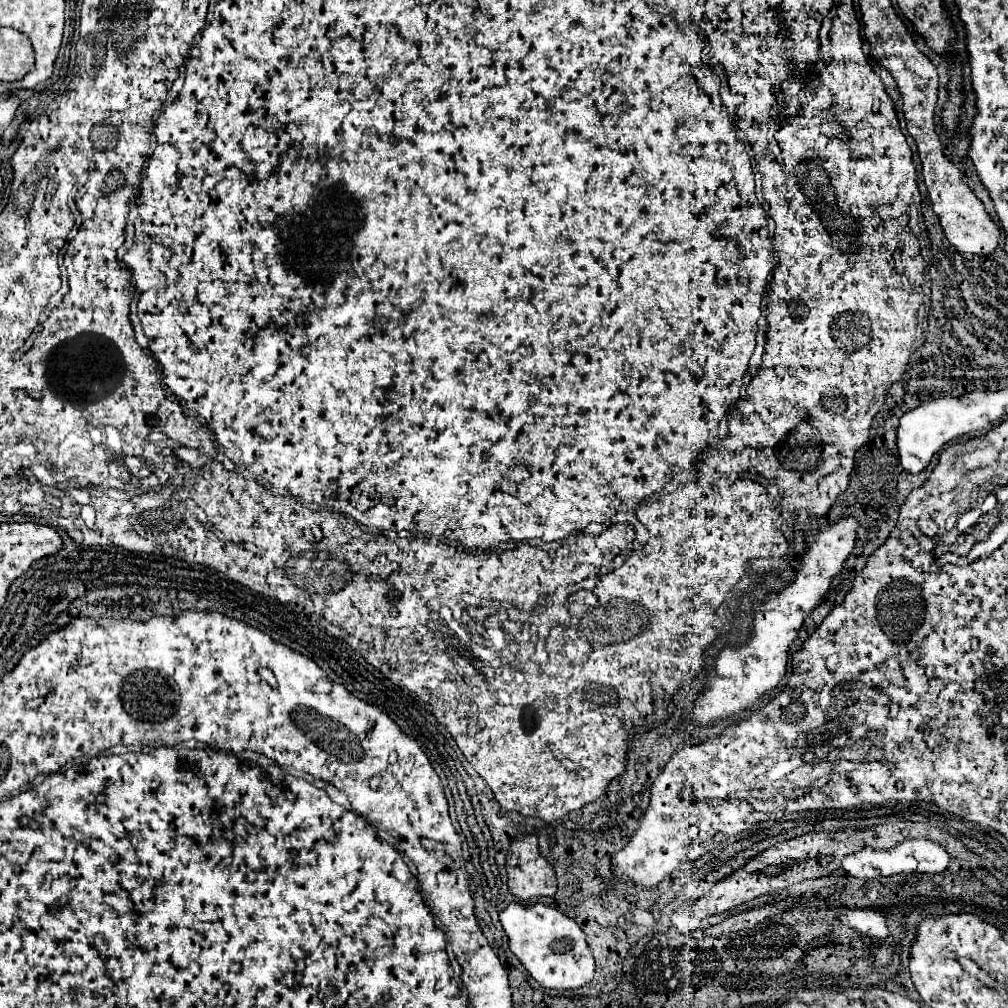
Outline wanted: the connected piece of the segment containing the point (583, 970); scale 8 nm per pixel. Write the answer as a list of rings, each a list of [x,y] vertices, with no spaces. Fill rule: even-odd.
[[[511,903],[501,911],[499,919],[509,937],[511,953],[541,987],[563,993],[569,989],[581,989],[593,979],[595,963],[583,929],[553,905]]]

